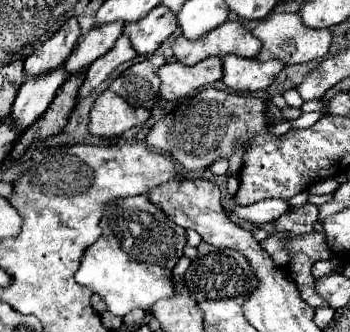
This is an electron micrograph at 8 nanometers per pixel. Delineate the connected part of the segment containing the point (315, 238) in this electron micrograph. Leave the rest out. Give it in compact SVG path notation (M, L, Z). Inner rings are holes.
M312 232L309 234L303 234L303 236L293 236L287 246L285 246L291 254L291 262L289 262L289 268L291 268L291 276L293 280L297 282L297 288L301 292L301 298L313 306L313 308L319 308L319 306L327 306L323 302L323 298L317 296L315 288L313 288L313 282L315 278L311 276L311 266L317 262L317 260L329 260L331 258L331 250L327 246L327 240L325 235L319 232Z

